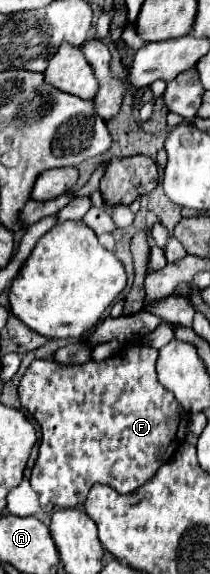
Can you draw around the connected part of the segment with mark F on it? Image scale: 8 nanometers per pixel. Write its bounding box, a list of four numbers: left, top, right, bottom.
[18,342,188,508]

